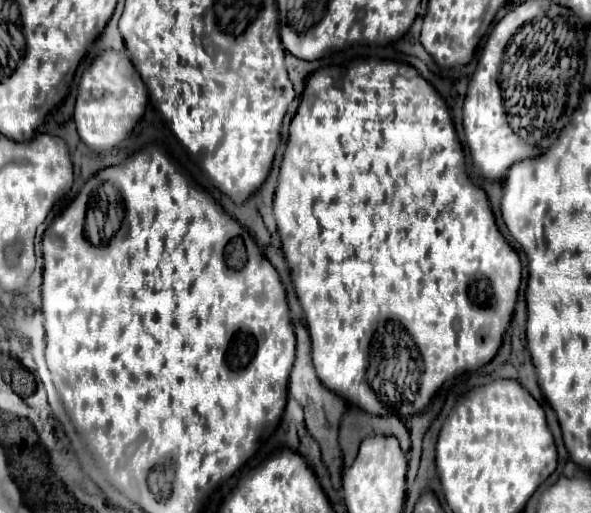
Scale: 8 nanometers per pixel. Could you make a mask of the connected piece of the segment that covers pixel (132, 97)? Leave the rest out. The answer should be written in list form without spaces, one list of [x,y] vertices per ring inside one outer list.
[[[119,51],[101,53],[83,73],[75,103],[75,125],[81,141],[95,153],[117,147],[129,137],[147,107],[145,83],[137,75],[129,57]]]

